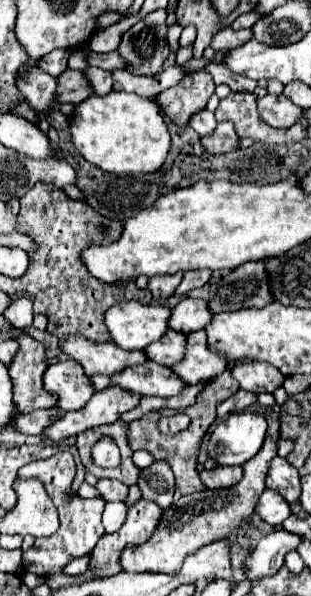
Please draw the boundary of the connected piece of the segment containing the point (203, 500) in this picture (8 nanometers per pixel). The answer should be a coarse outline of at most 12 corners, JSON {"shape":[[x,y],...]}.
{"shape":[[264,441],[228,489],[184,495],[122,569],[176,573],[188,553],[254,513],[278,445]]}

